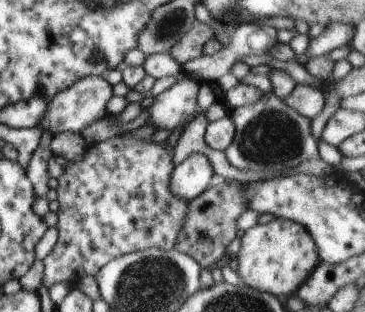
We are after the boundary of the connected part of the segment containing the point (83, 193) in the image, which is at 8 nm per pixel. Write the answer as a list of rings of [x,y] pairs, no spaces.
[[[116,136],[115,138],[107,139],[105,142],[100,142],[100,145],[88,147],[88,157],[82,158],[78,162],[69,161],[67,163],[67,168],[57,179],[59,183],[58,188],[56,189],[58,192],[58,199],[55,204],[59,207],[59,210],[57,211],[58,222],[56,225],[59,238],[52,251],[43,259],[45,265],[43,284],[47,288],[52,287],[54,283],[64,283],[64,281],[68,281],[74,286],[80,279],[87,275],[95,276],[98,271],[102,269],[102,266],[107,264],[109,261],[132,252],[148,250],[149,248],[171,250],[175,247],[175,243],[178,239],[178,234],[182,229],[182,224],[185,221],[187,207],[190,202],[175,198],[173,196],[173,192],[169,190],[170,176],[174,171],[175,166],[172,163],[173,152],[169,152],[164,149],[165,142],[166,141],[163,141],[163,143],[157,143],[157,145],[155,145],[154,143],[150,143],[149,140],[132,139],[132,137],[120,138],[119,136]]]

